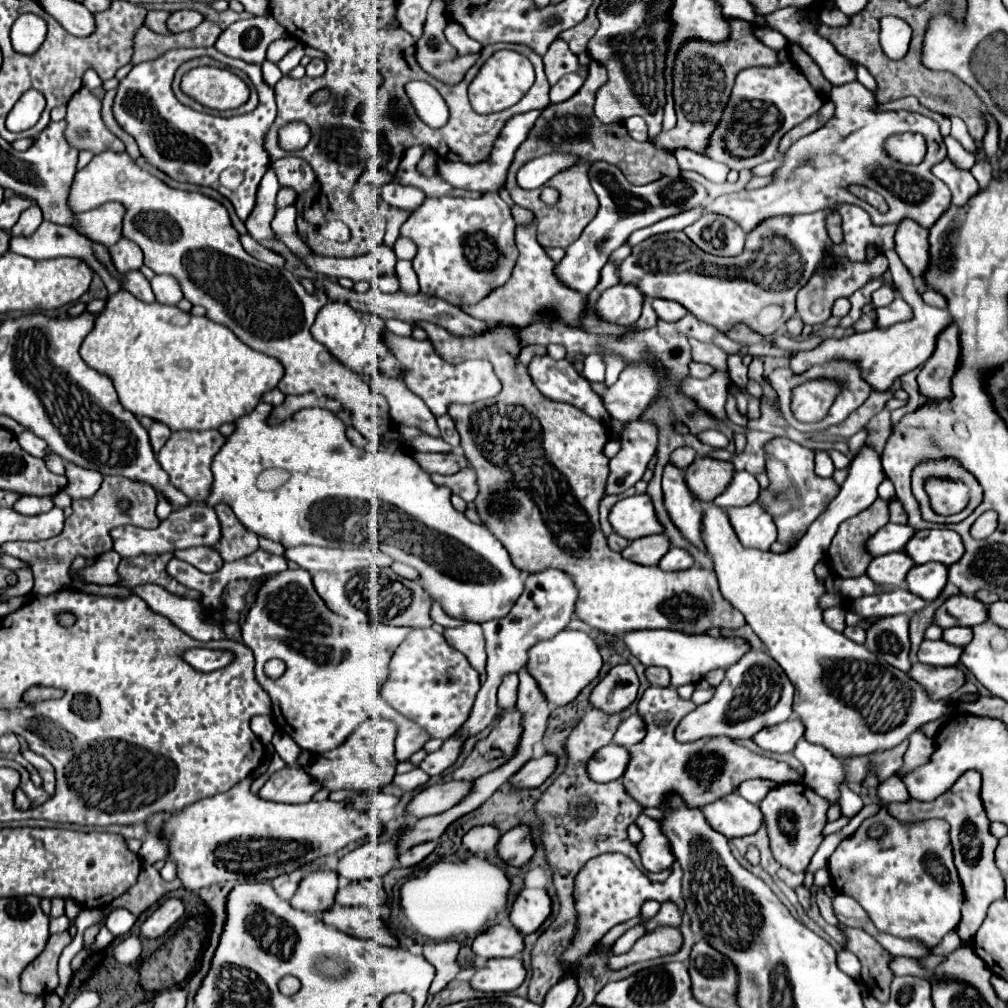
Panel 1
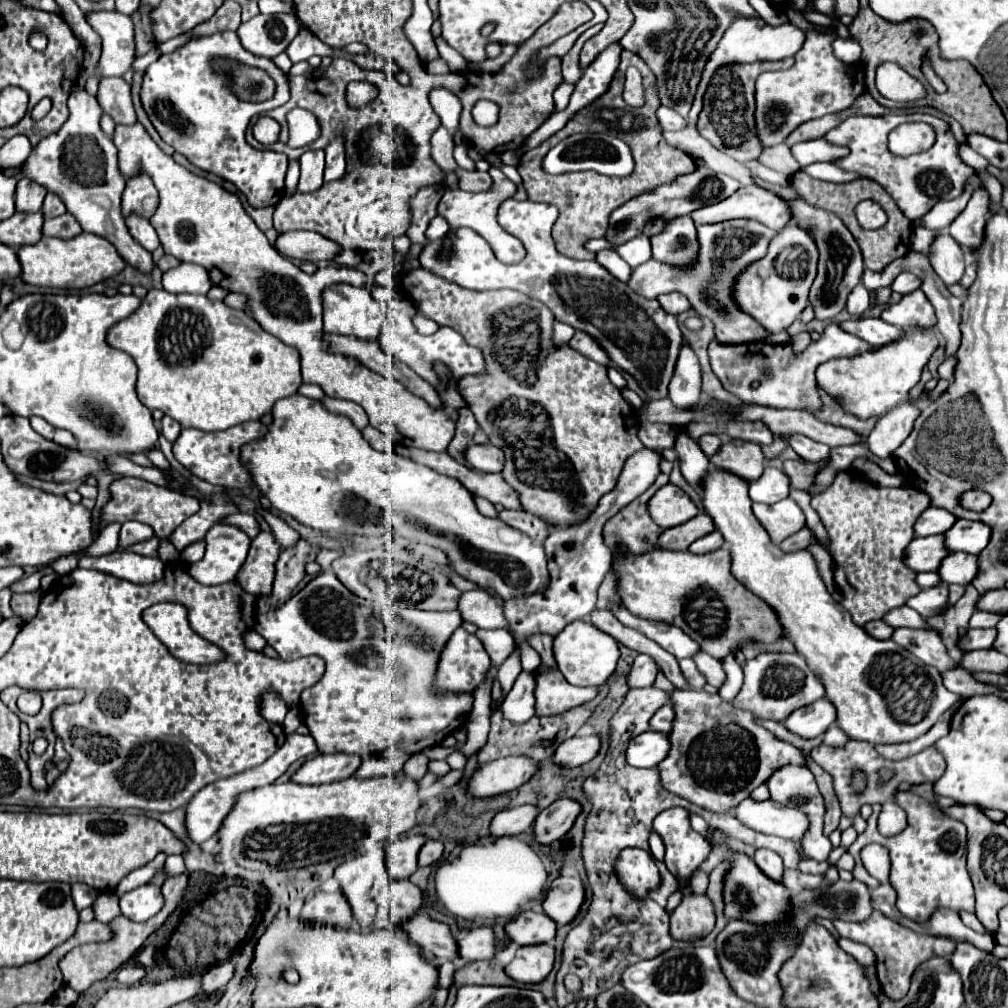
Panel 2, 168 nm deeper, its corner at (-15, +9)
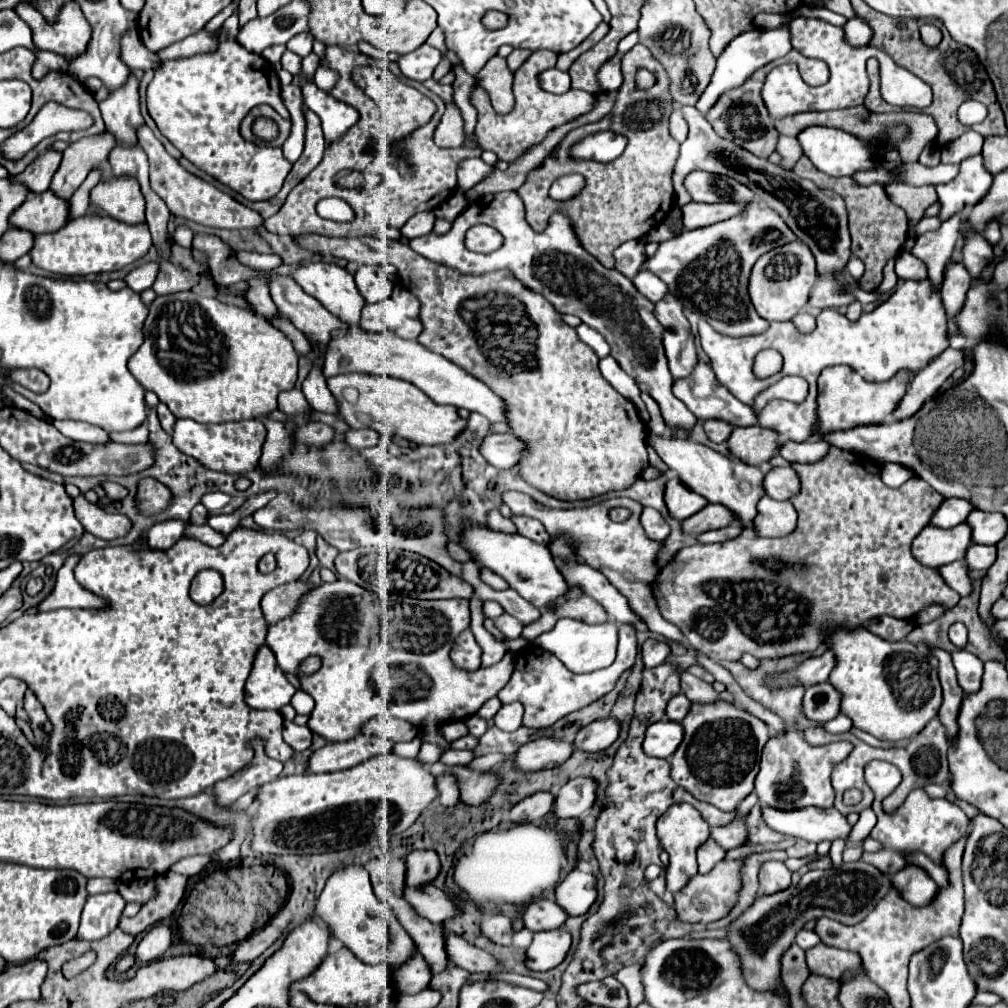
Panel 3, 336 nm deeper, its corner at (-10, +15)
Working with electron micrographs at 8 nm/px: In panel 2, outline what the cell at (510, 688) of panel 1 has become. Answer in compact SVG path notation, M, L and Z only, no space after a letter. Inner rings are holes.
M521 672L515 680L511 692L505 696L501 704L503 718L509 718L509 722L523 724L535 714L535 696L533 696L535 680L531 672Z

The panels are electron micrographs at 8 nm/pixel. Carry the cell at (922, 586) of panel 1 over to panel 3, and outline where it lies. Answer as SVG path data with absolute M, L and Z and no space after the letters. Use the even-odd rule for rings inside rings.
M972 544L972 546L968 546L962 560L968 566L968 570L986 570L996 560L996 546Z

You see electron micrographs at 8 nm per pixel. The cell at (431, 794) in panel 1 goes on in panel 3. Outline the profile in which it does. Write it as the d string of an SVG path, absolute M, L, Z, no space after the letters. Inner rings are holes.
M540 738L534 742L524 744L514 756L514 768L520 772L536 772L544 768L554 768L570 758L574 752L572 742L568 740L554 740L554 738Z

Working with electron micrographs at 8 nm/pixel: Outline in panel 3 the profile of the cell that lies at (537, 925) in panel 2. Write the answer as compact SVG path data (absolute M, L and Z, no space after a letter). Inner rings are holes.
M536 900L528 904L522 914L524 928L532 932L546 932L560 928L566 918L568 918L566 912L562 912L558 904L554 904L554 900Z

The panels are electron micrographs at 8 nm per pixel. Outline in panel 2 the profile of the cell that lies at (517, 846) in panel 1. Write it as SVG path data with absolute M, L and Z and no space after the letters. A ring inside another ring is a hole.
M559 798L551 806L547 806L535 822L535 840L539 844L551 844L563 838L571 826L575 824L577 816L581 814L581 804L571 798Z

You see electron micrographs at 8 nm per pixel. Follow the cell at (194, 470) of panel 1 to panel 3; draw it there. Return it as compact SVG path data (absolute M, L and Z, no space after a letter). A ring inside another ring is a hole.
M184 418L176 420L172 434L174 446L182 454L196 458L208 470L224 474L246 474L256 470L264 438L266 438L266 428L260 420L246 420L238 424L198 424L190 418Z

